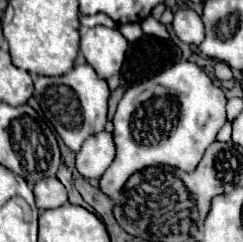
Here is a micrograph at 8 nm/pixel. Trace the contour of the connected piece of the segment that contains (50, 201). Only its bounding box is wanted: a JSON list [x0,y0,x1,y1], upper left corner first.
[34,176,68,210]

